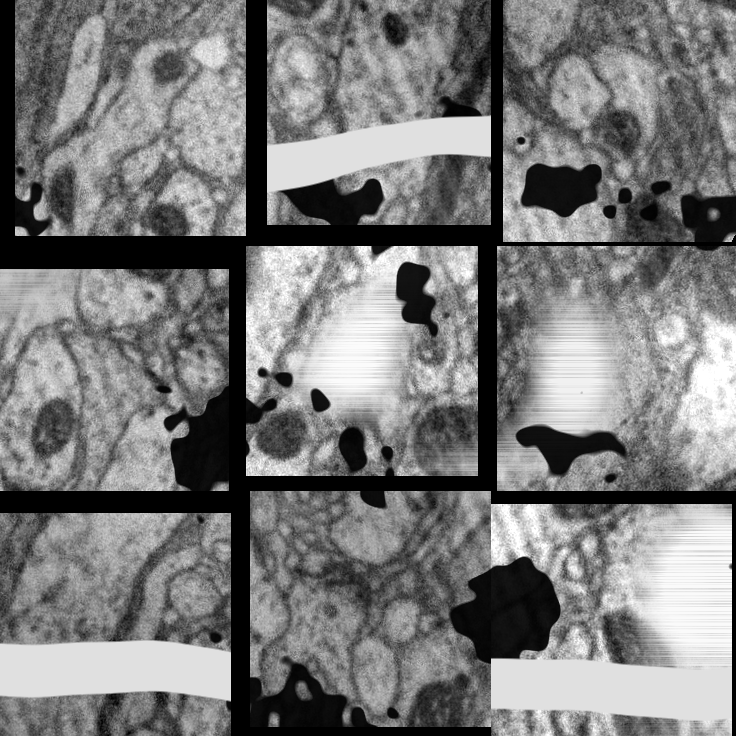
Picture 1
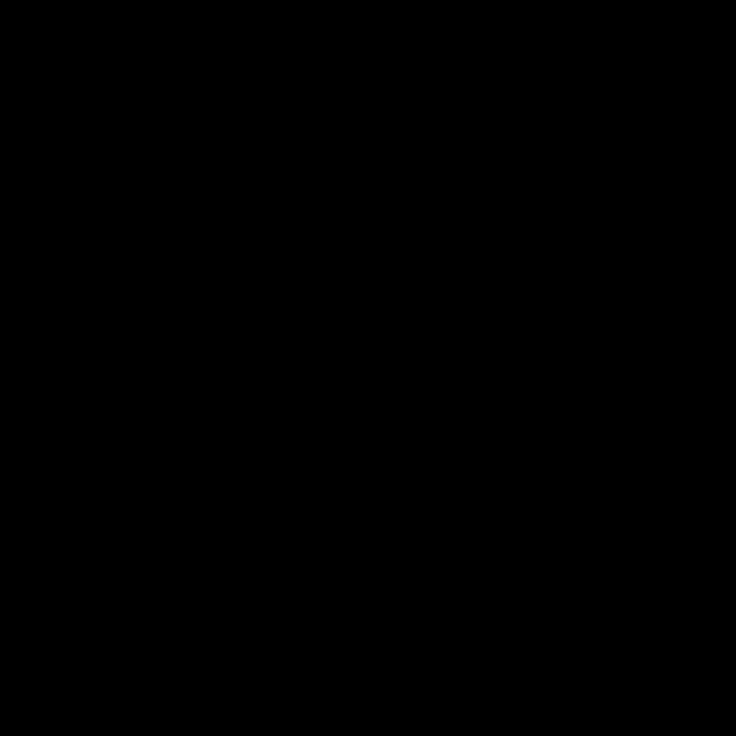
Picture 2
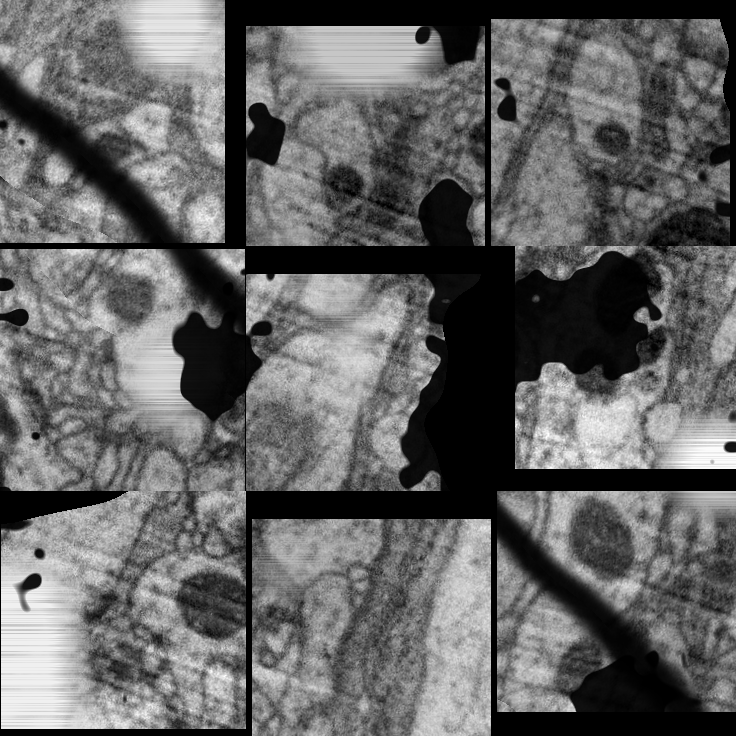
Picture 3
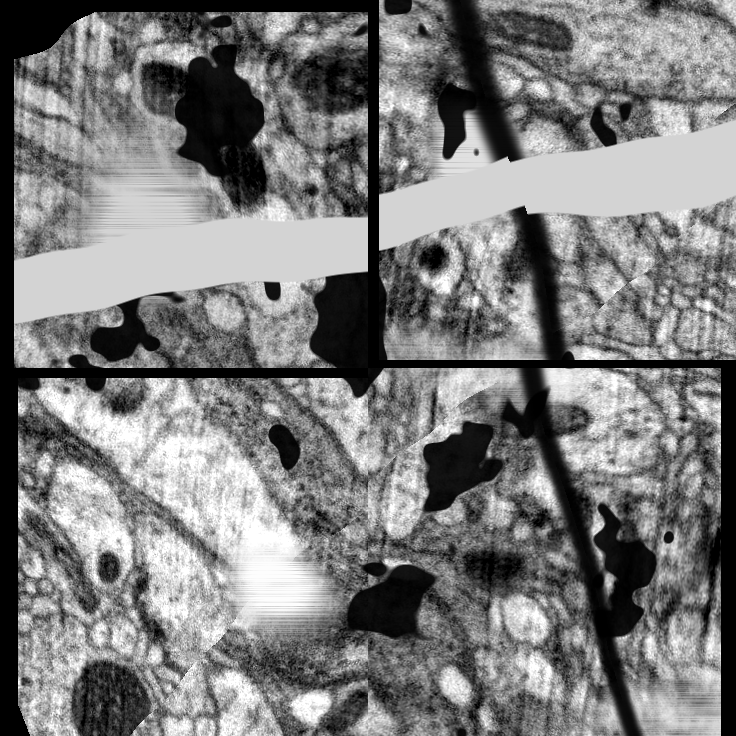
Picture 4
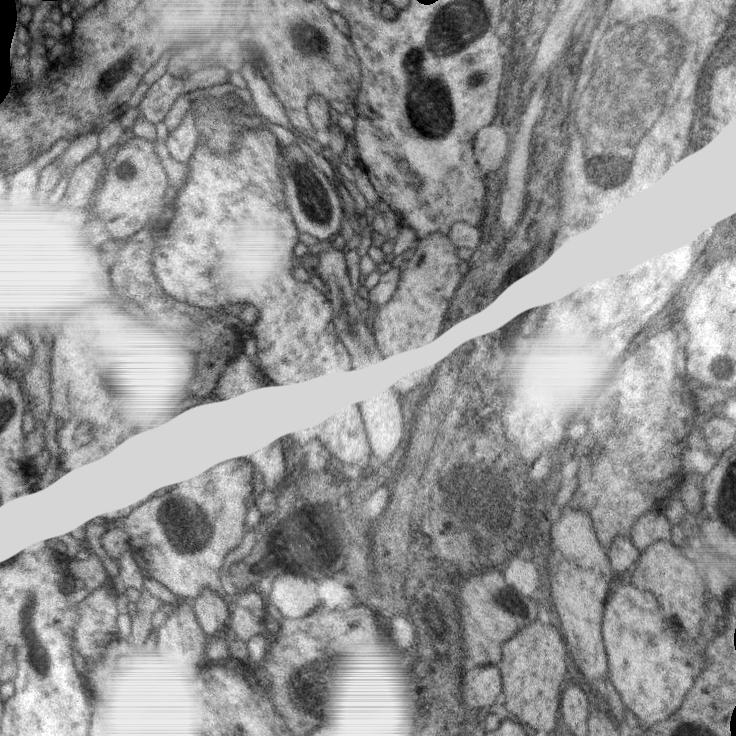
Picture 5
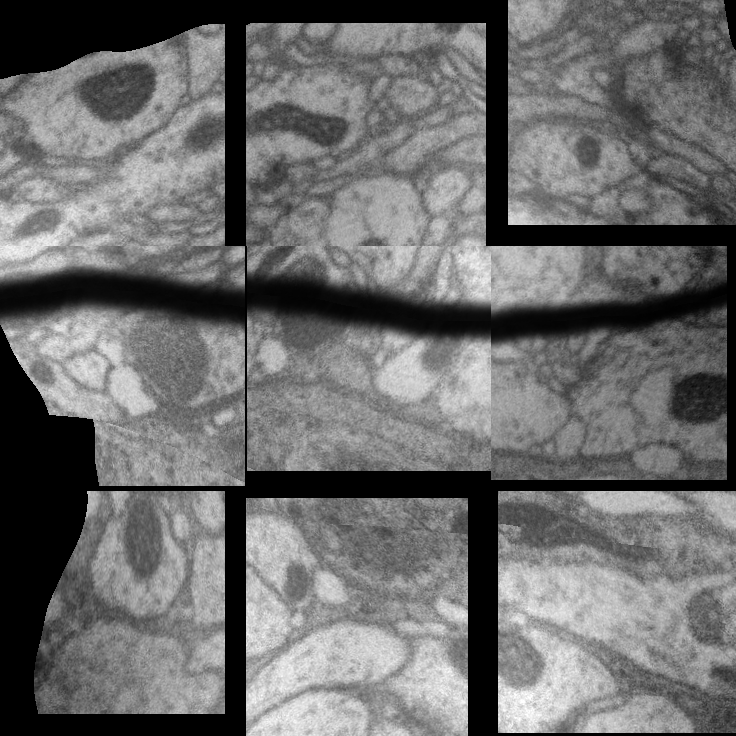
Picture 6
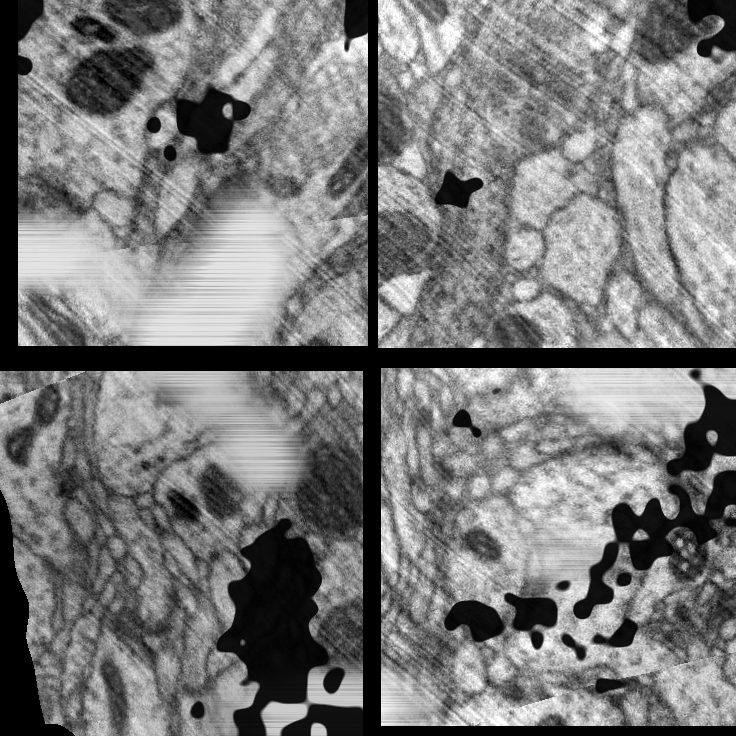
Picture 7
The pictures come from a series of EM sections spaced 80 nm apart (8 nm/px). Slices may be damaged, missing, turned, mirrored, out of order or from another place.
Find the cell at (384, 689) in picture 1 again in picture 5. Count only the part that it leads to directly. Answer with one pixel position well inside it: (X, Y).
(183, 640)

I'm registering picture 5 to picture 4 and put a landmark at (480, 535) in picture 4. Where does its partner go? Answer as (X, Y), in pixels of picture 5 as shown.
(303, 500)

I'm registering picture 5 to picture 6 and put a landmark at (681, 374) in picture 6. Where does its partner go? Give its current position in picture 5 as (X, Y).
(407, 133)

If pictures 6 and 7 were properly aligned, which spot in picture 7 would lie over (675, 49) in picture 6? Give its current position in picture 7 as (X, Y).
(407, 412)

